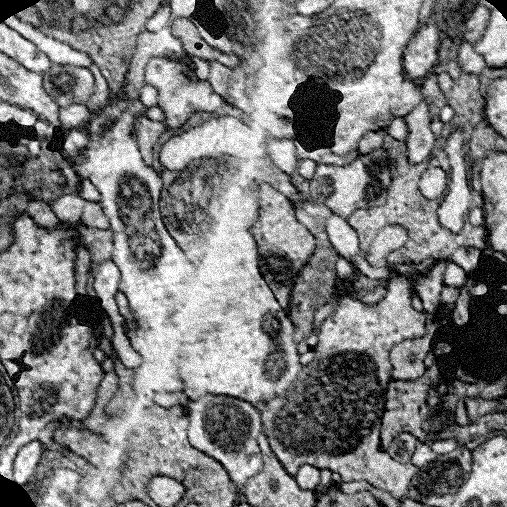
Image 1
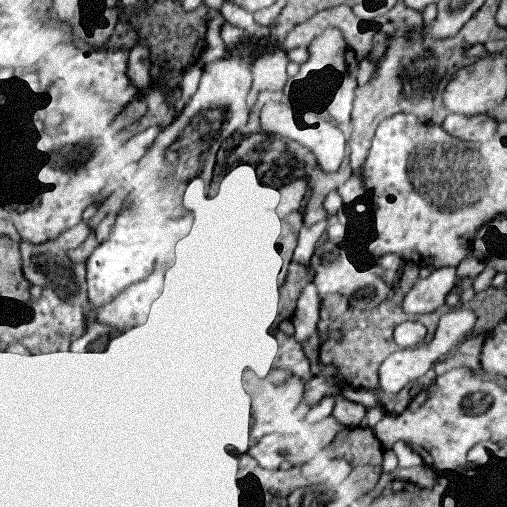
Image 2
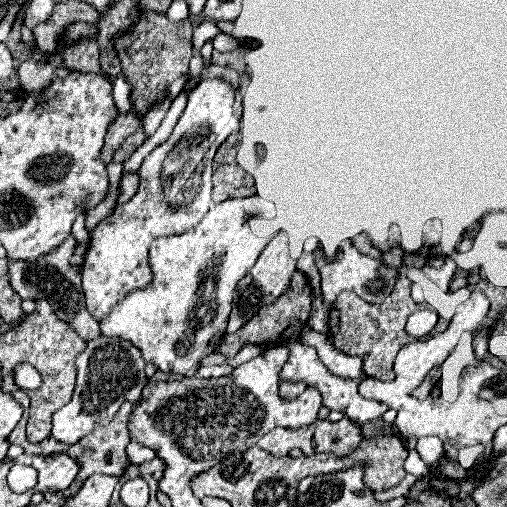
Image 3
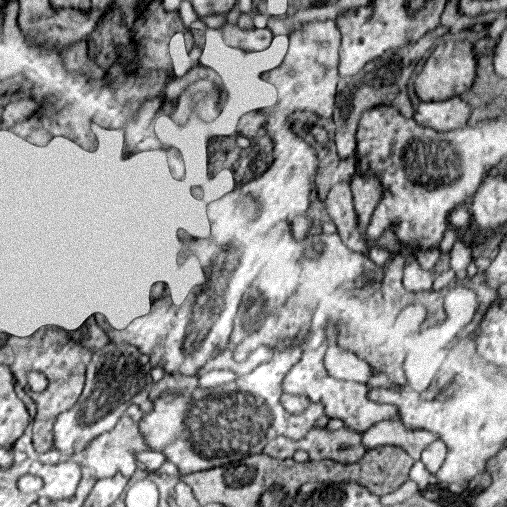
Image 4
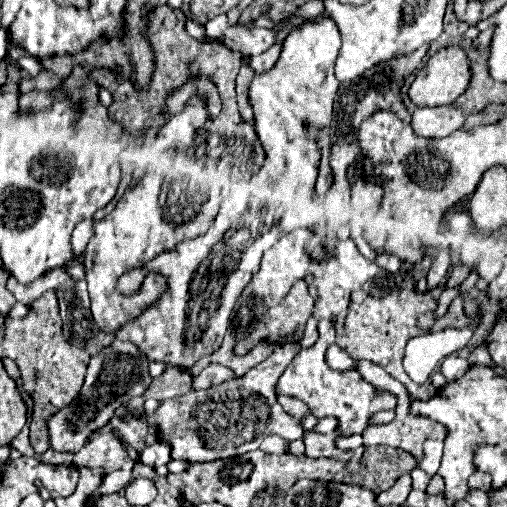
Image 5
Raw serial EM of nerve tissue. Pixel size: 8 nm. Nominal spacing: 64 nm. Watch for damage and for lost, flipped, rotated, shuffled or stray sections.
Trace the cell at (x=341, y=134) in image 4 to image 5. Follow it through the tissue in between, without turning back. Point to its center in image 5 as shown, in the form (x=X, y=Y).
(x=380, y=88)

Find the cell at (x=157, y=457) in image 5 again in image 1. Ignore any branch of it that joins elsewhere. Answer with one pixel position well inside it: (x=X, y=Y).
(x=309, y=477)

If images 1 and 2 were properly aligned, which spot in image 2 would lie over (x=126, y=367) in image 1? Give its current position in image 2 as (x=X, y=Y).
(x=98, y=238)

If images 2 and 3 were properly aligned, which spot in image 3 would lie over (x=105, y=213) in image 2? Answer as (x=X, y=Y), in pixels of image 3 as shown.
(x=94, y=221)

